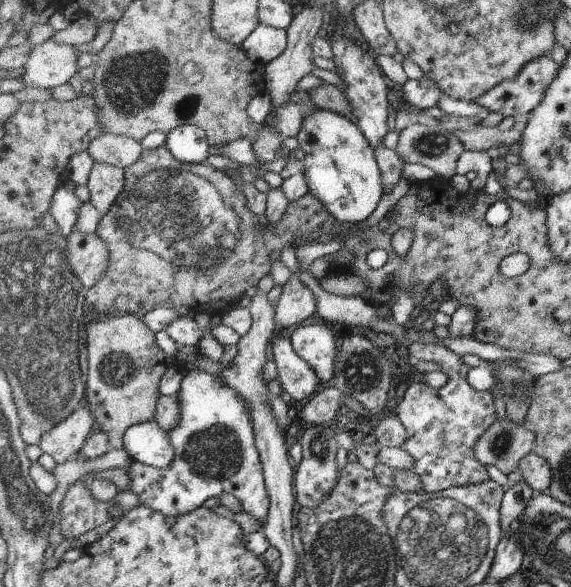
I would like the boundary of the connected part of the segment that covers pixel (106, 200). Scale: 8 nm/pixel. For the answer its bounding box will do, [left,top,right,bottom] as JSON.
[87,161,125,216]

